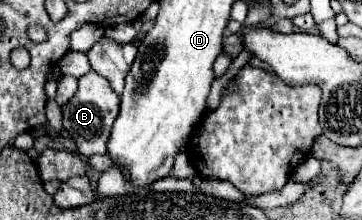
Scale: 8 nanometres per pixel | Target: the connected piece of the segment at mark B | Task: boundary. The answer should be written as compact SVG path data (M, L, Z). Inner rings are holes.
M93 70L78 79L77 94L61 108L63 112L63 128L75 140L81 156L91 158L95 154L107 152L107 140L111 134L111 126L119 114L119 96L111 90L109 82L95 74Z

